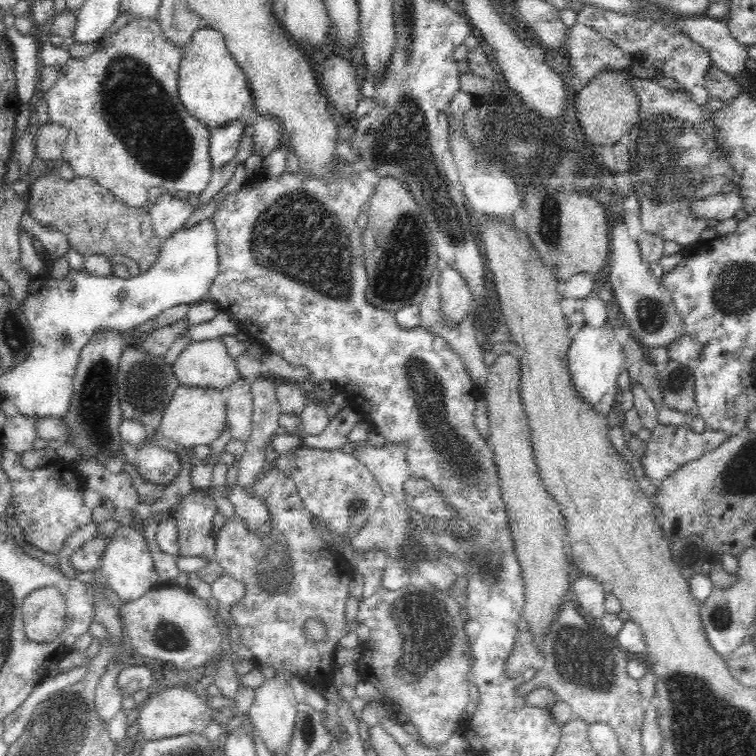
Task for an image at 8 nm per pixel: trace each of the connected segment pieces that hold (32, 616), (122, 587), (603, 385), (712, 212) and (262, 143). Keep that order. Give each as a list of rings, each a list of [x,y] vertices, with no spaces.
[[[56,586],[34,590],[22,602],[24,632],[32,642],[54,642],[66,628],[66,600]]]
[[[134,524],[132,526],[120,526],[114,534],[108,536],[108,546],[106,546],[106,552],[102,554],[100,570],[104,576],[104,584],[108,584],[108,588],[112,592],[116,592],[124,604],[134,602],[134,600],[146,596],[148,592],[152,592],[154,588],[160,586],[150,546],[146,544],[142,530],[136,528]]]
[[[586,324],[574,338],[572,338],[572,346],[570,346],[570,352],[568,352],[568,372],[570,372],[570,378],[572,378],[572,384],[574,384],[574,390],[578,394],[578,398],[590,406],[594,412],[600,412],[602,406],[602,398],[606,394],[612,394],[616,392],[618,388],[618,380],[620,380],[620,374],[624,372],[624,350],[622,346],[614,340],[614,326],[610,324]]]
[[[738,190],[730,192],[730,194],[714,194],[710,198],[704,198],[704,200],[696,200],[692,202],[690,210],[692,210],[692,216],[696,218],[714,218],[714,220],[720,220],[720,222],[726,222],[734,216],[742,216],[742,196]]]
[[[258,116],[254,122],[254,156],[260,156],[262,160],[270,156],[280,146],[280,138],[284,136],[282,124],[276,116]]]

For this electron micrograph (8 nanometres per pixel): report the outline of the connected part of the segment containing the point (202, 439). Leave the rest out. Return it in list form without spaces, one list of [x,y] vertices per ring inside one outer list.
[[[178,386],[174,390],[172,400],[166,406],[162,416],[160,432],[166,440],[174,442],[182,450],[194,450],[198,446],[212,446],[216,438],[220,438],[226,428],[226,394],[214,388],[198,388],[198,386]]]

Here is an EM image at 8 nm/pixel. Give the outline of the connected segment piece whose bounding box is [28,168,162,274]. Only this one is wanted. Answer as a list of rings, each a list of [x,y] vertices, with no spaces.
[[[50,168],[48,172],[40,174],[40,178],[36,182],[32,182],[30,186],[30,194],[28,194],[28,214],[40,224],[46,226],[50,230],[60,230],[68,242],[70,248],[74,248],[76,252],[80,252],[84,258],[88,256],[128,256],[132,260],[136,260],[140,264],[140,272],[144,274],[150,266],[154,266],[162,244],[154,234],[154,224],[152,224],[152,216],[148,212],[148,208],[130,208],[124,202],[120,202],[118,198],[114,198],[108,190],[100,188],[100,184],[92,178],[74,178],[74,180],[62,180],[56,168]]]

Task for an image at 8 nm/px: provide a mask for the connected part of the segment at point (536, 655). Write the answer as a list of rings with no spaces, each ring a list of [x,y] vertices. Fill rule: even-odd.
[[[518,632],[512,656],[506,660],[506,676],[516,678],[522,676],[528,668],[540,666],[540,652],[534,644],[534,638],[530,632]]]

